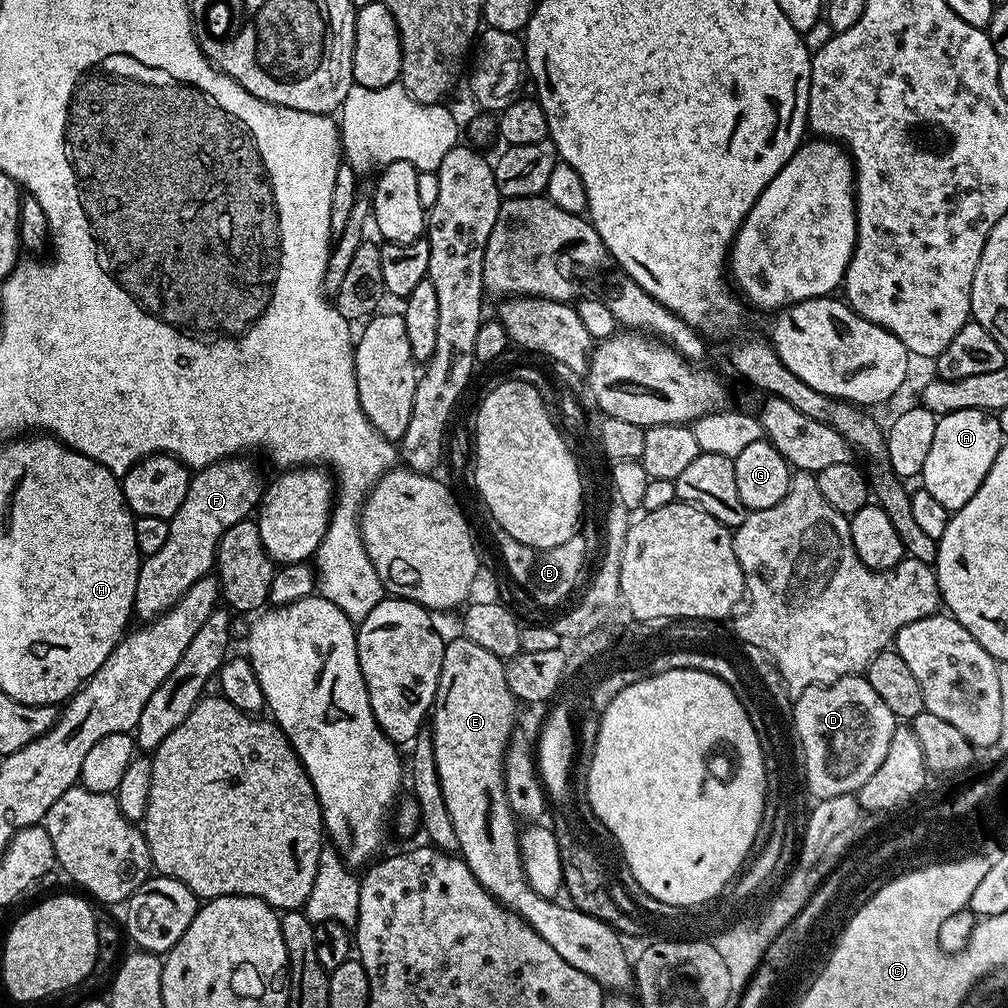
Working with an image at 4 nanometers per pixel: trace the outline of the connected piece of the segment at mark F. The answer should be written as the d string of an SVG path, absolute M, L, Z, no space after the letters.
M248 458L220 460L217 464L199 469L189 479L186 498L182 502L182 506L178 506L178 510L168 521L170 535L166 538L162 550L158 550L158 554L143 557L140 565L138 586L132 607L135 615L141 616L141 621L151 622L166 610L173 608L184 597L186 590L190 590L190 586L194 586L194 582L198 582L213 571L218 542L222 538L222 534L226 534L226 530L230 530L230 526L234 526L234 522L247 520L257 511L265 487L265 481L260 481L259 470L248 461Z

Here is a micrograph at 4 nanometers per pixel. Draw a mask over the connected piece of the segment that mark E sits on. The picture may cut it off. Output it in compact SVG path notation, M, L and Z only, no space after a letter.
M457 638L449 639L444 645L436 701L432 704L430 713L430 731L442 798L446 798L450 822L454 822L454 831L458 833L459 855L470 866L474 878L478 878L481 886L508 911L521 916L539 936L546 938L546 942L550 942L550 946L554 946L557 954L565 962L570 962L574 970L582 970L605 990L627 993L634 984L634 964L630 956L628 960L628 952L624 949L625 941L620 933L614 931L606 922L579 912L567 903L556 904L560 902L542 894L534 894L524 877L524 867L520 865L520 838L518 827L516 828L518 817L512 813L504 785L504 754L514 735L512 727L516 724L516 708L518 709L518 701L506 682L504 666L505 661L490 654L490 650L482 650L482 646L475 642Z

